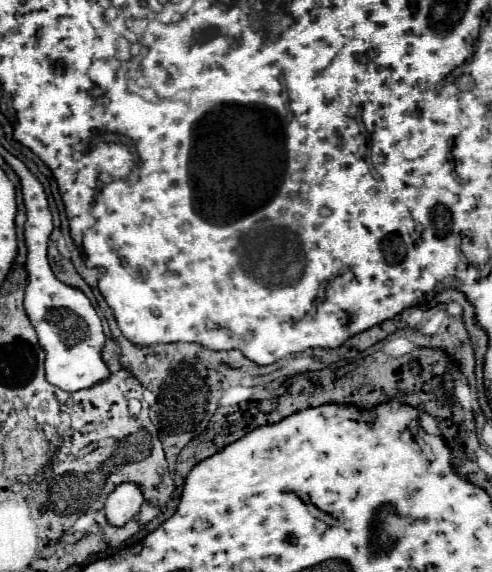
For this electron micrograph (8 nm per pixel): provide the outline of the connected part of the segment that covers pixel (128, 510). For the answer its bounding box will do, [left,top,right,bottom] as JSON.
[104,484,142,526]

